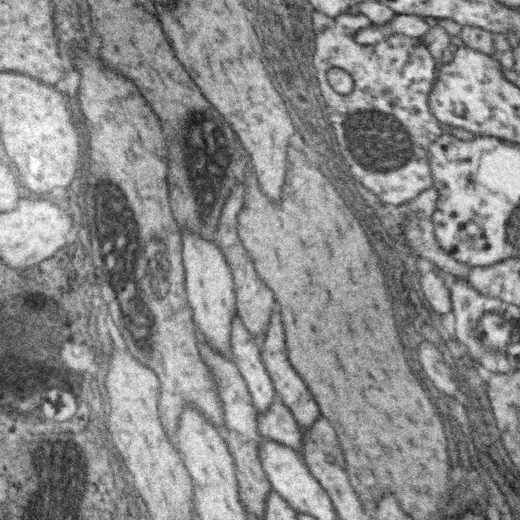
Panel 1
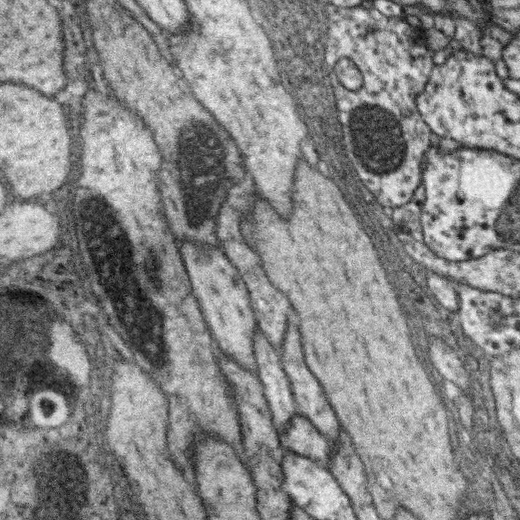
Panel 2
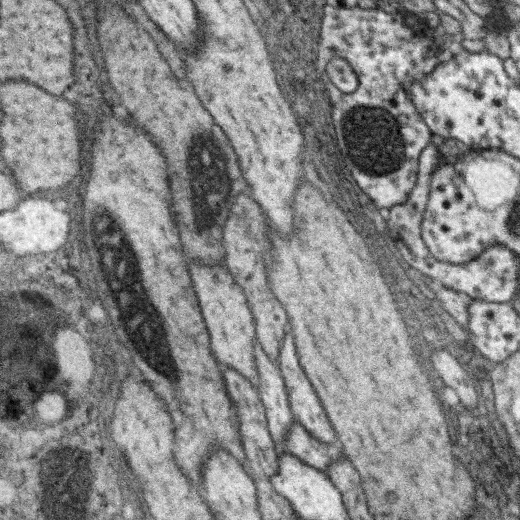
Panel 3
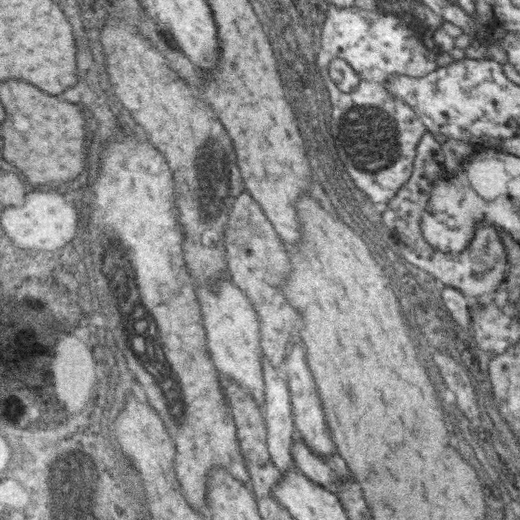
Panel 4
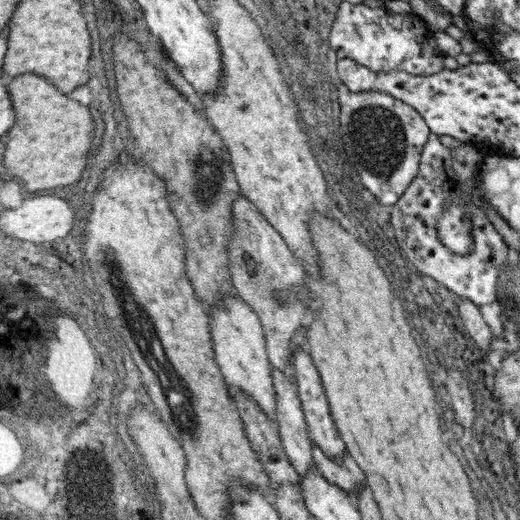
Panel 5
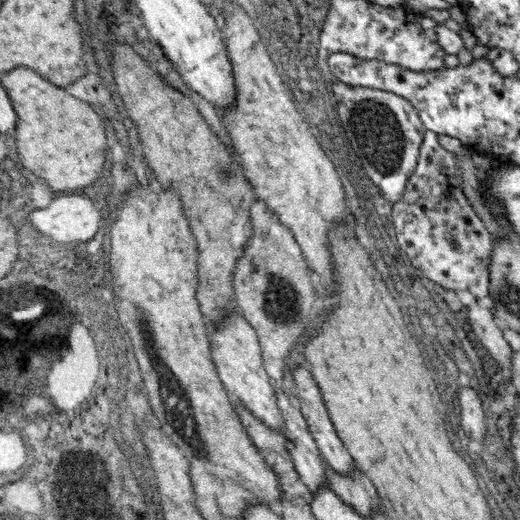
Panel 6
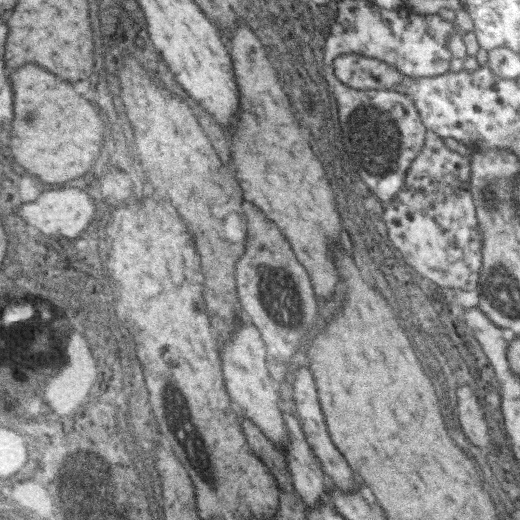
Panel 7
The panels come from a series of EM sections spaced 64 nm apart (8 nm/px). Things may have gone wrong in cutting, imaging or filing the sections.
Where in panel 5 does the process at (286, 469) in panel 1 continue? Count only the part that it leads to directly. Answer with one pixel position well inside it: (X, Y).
(336, 511)

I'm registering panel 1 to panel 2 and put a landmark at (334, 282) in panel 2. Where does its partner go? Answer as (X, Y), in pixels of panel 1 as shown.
(324, 281)

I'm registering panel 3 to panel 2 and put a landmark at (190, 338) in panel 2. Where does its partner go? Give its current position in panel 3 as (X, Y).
(188, 338)

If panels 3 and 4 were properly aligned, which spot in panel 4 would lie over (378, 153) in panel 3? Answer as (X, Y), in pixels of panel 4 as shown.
(374, 151)

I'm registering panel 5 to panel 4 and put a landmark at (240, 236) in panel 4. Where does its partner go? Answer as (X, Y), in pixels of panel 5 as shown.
(238, 237)

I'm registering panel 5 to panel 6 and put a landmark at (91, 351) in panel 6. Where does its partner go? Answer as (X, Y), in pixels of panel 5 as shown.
(85, 347)

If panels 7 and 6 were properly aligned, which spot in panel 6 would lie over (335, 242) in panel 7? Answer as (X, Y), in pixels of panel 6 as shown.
(347, 242)

